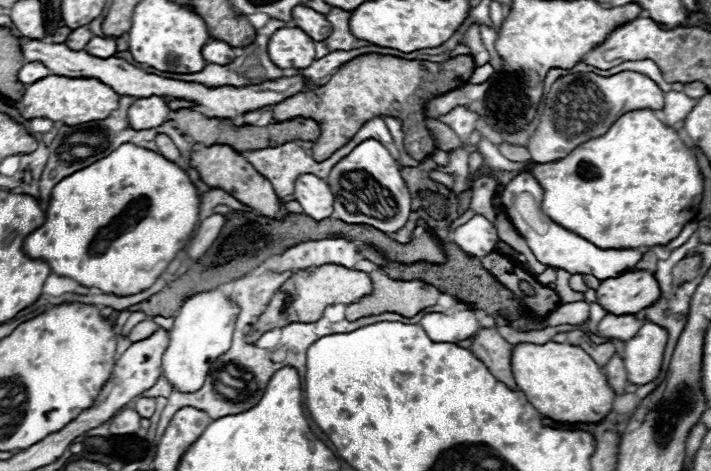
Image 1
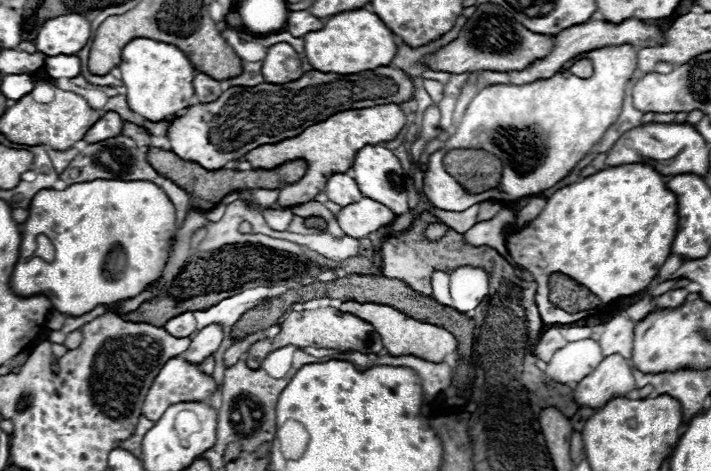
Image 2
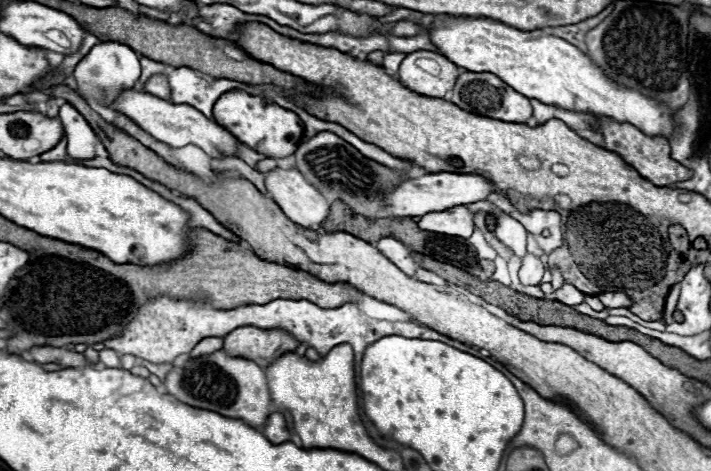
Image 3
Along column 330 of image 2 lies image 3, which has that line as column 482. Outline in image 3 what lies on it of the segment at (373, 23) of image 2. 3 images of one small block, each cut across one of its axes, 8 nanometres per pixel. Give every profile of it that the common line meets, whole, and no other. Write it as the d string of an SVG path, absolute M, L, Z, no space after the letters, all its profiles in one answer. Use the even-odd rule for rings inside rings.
M430 14L428 36L440 54L456 66L470 72L492 72L526 98L536 98L566 110L592 112L610 116L618 122L630 122L650 136L670 136L678 126L676 118L668 116L668 110L662 104L638 94L636 90L626 90L610 82L610 78L606 78L606 74L602 74L602 70L598 70L598 66L594 66L594 62L576 46L562 38L544 34L544 30L522 32L504 22L482 16Z

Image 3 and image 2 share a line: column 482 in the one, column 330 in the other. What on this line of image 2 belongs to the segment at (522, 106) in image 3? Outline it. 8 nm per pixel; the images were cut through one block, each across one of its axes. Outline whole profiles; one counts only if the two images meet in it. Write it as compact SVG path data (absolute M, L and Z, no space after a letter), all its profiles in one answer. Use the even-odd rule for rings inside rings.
M380 66L374 72L366 70L348 76L312 70L288 84L262 82L258 86L232 86L218 102L196 104L190 106L184 116L176 116L168 130L168 138L172 152L182 160L196 162L206 170L218 170L226 162L238 160L262 144L276 144L298 136L308 126L324 122L332 114L392 102L402 104L414 98L414 94L416 86L412 78L394 66Z

